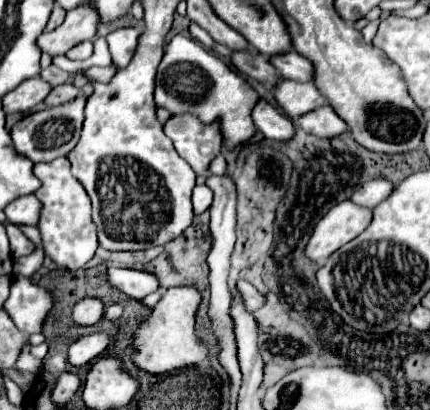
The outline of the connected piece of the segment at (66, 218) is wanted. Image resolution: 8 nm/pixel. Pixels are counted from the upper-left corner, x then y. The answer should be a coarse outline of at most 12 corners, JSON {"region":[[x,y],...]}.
{"region":[[58,157],[36,163],[44,253],[68,271],[96,253],[90,199]]}

